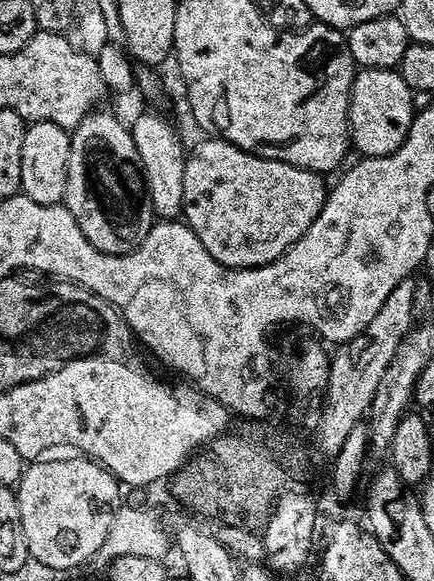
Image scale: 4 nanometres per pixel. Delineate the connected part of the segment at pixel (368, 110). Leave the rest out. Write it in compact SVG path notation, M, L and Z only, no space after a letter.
M384 67L358 70L349 94L349 137L351 147L361 157L374 159L395 153L413 124L413 90L403 81L400 70Z

